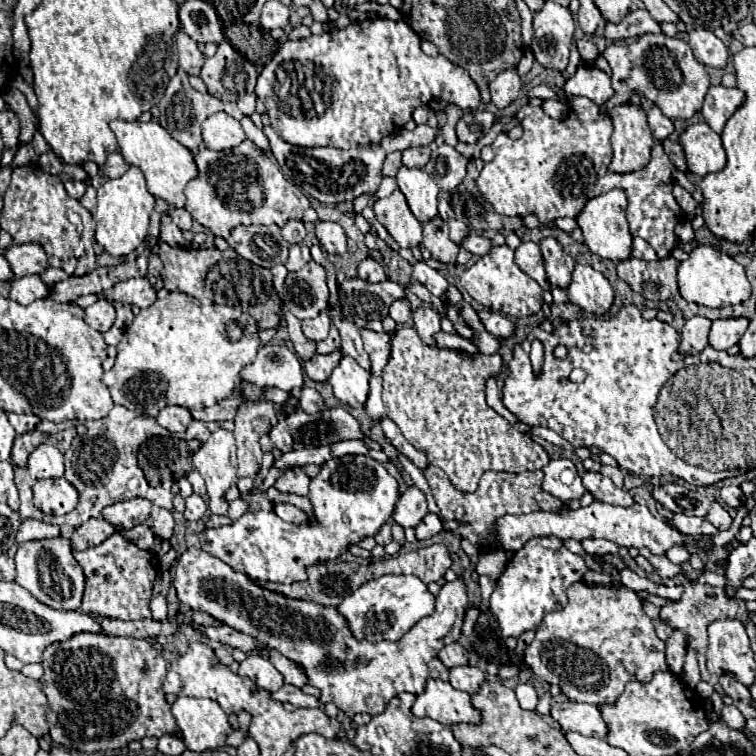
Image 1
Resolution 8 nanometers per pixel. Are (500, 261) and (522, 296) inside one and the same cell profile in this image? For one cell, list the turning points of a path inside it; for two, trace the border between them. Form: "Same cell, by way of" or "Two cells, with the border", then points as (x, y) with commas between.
Same cell, by way of (508, 281)

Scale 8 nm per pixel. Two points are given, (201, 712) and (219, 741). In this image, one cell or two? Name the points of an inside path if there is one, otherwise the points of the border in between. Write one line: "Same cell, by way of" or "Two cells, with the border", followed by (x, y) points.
Same cell, by way of (207, 728)

